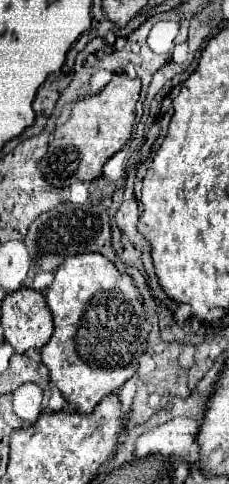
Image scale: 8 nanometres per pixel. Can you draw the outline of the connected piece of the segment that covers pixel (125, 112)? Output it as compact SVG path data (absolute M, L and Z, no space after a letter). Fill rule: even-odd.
M116 73L98 95L84 97L76 103L70 119L54 129L54 139L48 147L48 153L40 161L42 173L52 181L54 187L66 189L76 181L90 183L102 175L104 163L130 141L138 97L140 79L130 79L126 73Z

